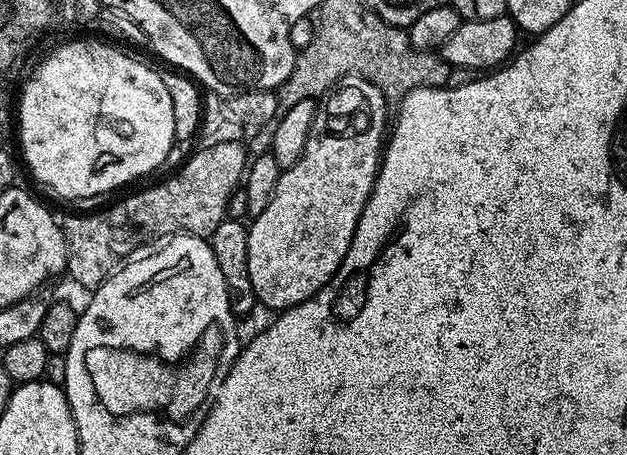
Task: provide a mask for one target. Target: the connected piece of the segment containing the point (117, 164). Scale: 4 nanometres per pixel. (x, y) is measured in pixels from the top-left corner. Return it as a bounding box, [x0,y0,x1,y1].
[18,39,176,201]

